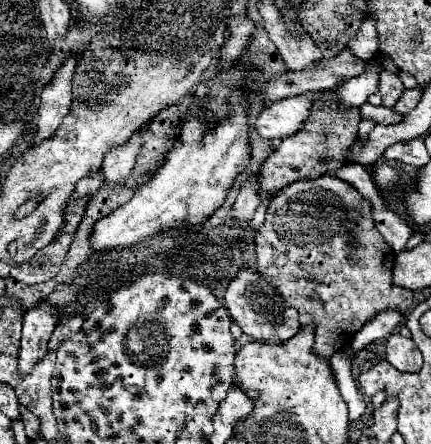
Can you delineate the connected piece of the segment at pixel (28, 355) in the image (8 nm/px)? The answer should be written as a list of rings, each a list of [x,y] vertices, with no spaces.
[[[40,304],[30,308],[22,320],[22,344],[18,356],[18,368],[22,376],[28,376],[38,360],[48,352],[46,344],[56,326],[60,310]]]

